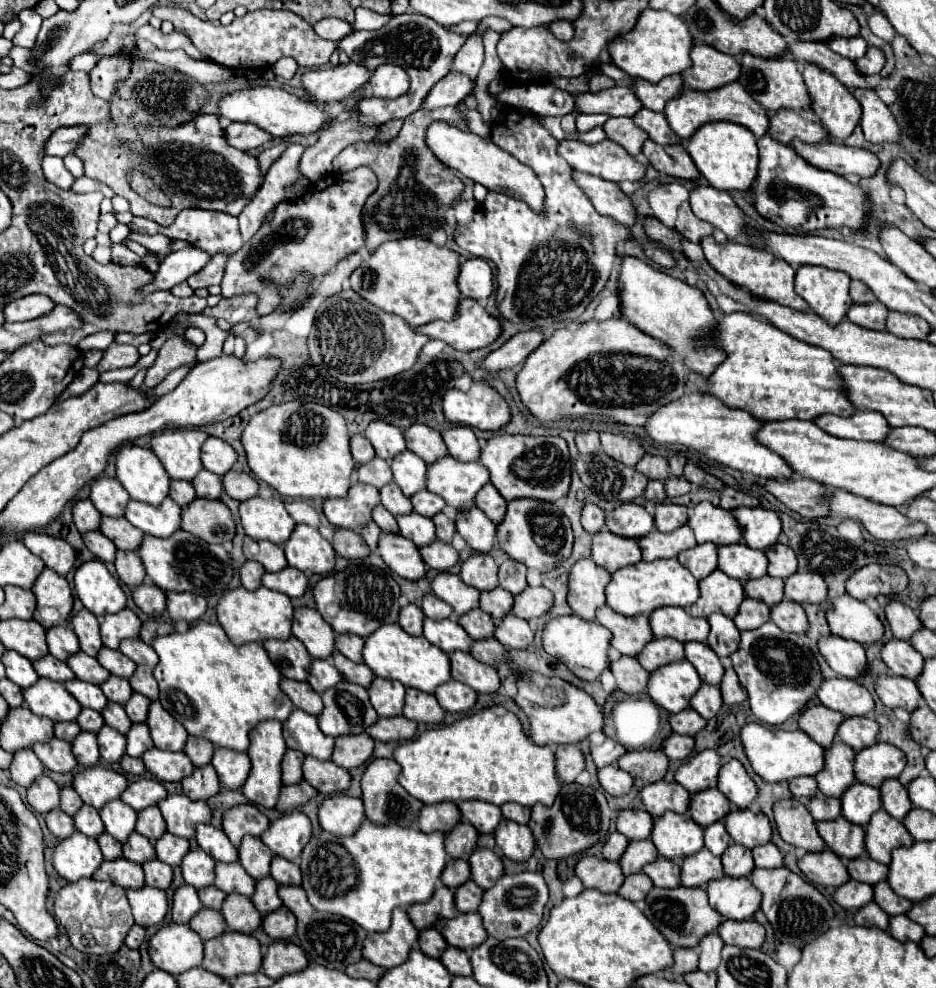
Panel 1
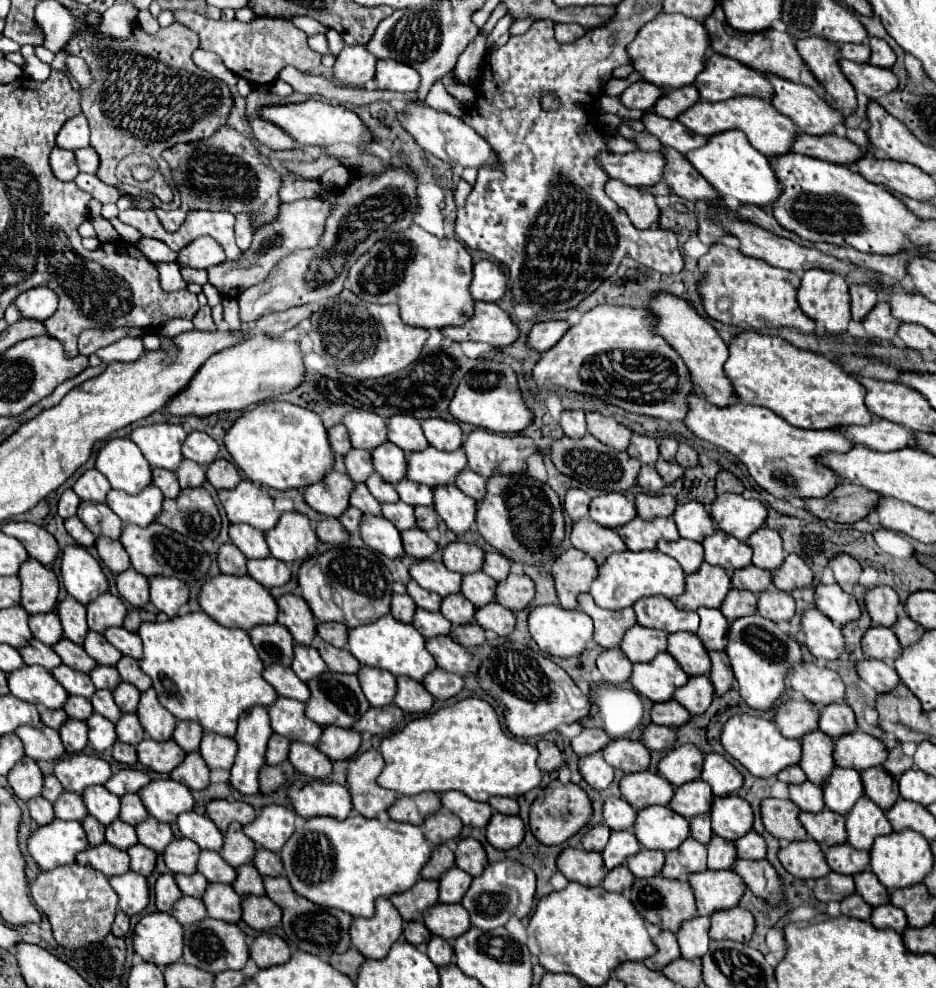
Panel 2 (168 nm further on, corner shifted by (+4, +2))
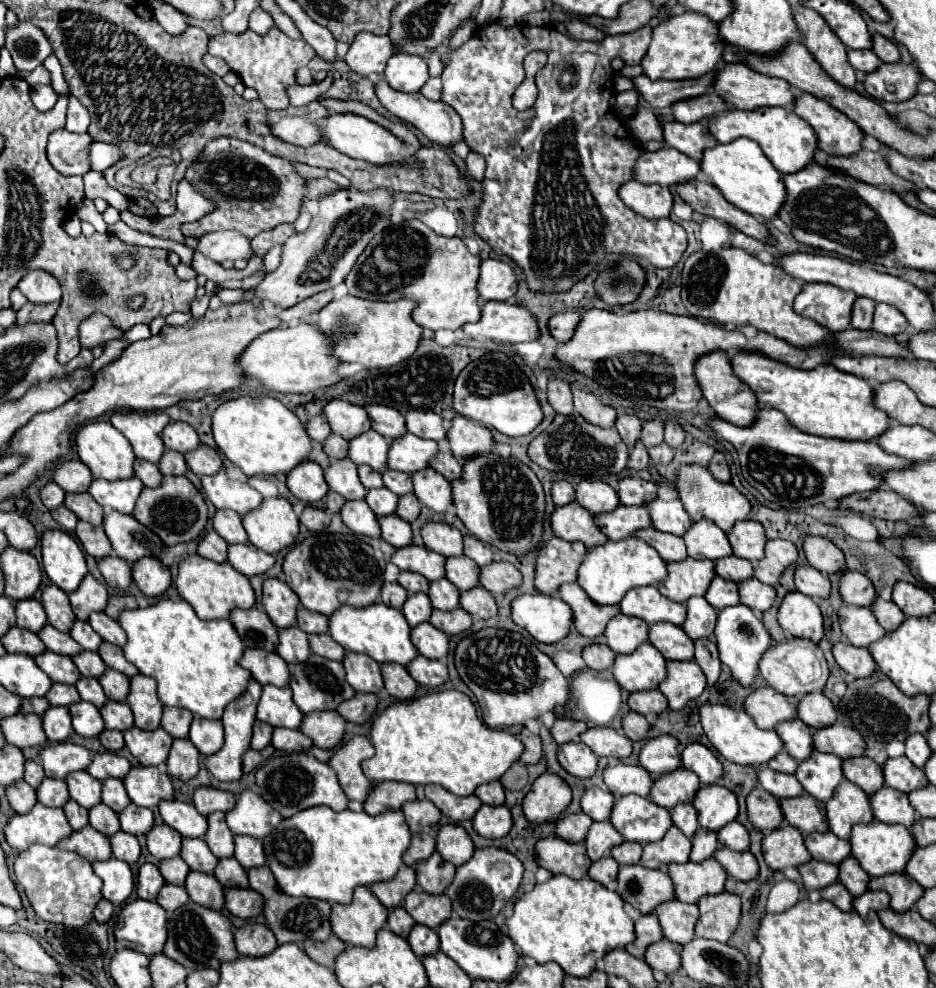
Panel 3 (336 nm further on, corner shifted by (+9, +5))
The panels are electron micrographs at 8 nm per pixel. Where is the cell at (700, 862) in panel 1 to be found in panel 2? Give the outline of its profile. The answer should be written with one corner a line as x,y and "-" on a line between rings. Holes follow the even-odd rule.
689,836
679,848
665,852
661,874
665,878
685,880
689,874
703,870
707,870
707,848

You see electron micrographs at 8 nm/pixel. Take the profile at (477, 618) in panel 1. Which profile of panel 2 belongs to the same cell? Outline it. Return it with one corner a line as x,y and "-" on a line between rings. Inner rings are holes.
461,594
445,596
441,602
441,614
455,626
469,624
475,618
475,606

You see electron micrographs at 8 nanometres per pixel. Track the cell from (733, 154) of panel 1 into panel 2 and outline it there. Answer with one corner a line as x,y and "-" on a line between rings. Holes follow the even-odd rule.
725,132
723,136
713,136
705,146
687,152
685,158
721,196
733,196
745,204
765,208
783,192
783,186
779,184
769,160
747,144
747,136
743,136
743,132

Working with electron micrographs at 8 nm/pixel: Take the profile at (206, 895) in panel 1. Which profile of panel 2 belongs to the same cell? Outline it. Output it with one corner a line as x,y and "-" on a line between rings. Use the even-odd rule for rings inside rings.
195,872
191,876
185,876
185,874
177,874
175,876
175,882
179,886
179,890
187,896
195,896
195,898
201,898
203,892
205,892
205,886
207,886
207,880
203,874

